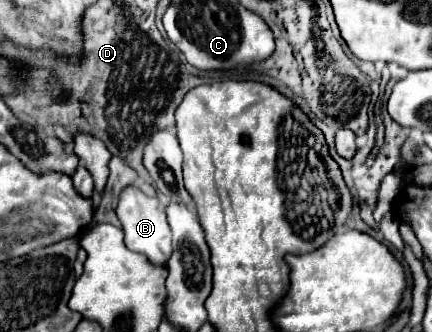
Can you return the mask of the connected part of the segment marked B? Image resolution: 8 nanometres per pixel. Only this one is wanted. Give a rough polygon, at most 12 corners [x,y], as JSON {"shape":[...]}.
{"shape":[[127,187],[117,205],[125,245],[167,267],[171,231],[157,197]]}

